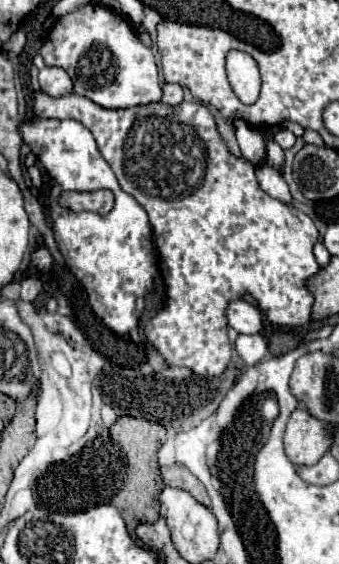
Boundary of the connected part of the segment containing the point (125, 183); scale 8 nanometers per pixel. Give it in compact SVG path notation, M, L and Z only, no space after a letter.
M35 91L33 111L45 119L81 121L93 133L121 189L133 195L149 213L161 275L167 283L167 307L147 323L145 335L171 367L189 367L201 377L217 377L225 371L231 359L225 331L225 307L229 301L241 299L243 293L255 297L265 319L273 325L301 327L309 321L313 295L305 287L305 281L319 269L313 255L319 231L303 211L269 197L259 187L255 167L227 151L207 107L183 101L175 107L153 103L131 109L103 109L75 93L57 99Z

